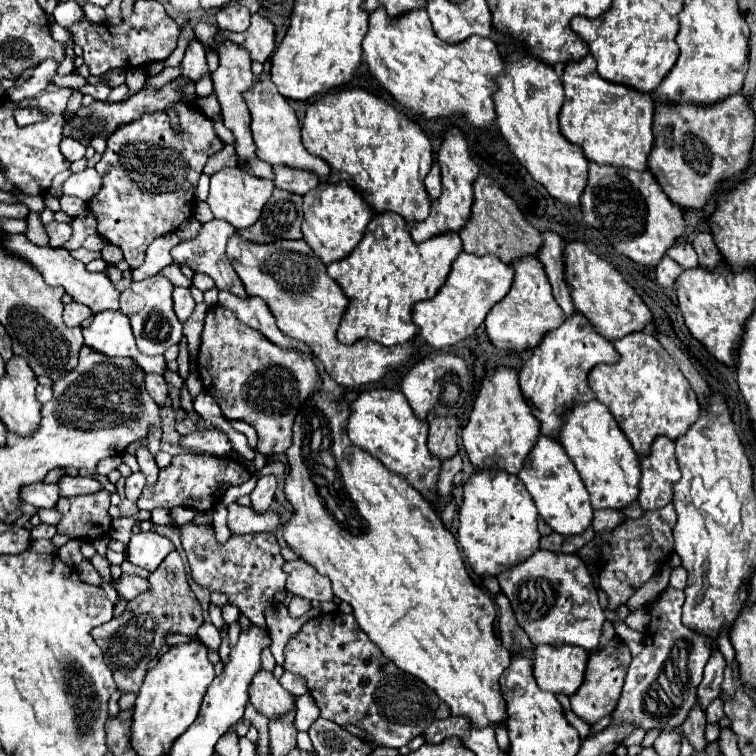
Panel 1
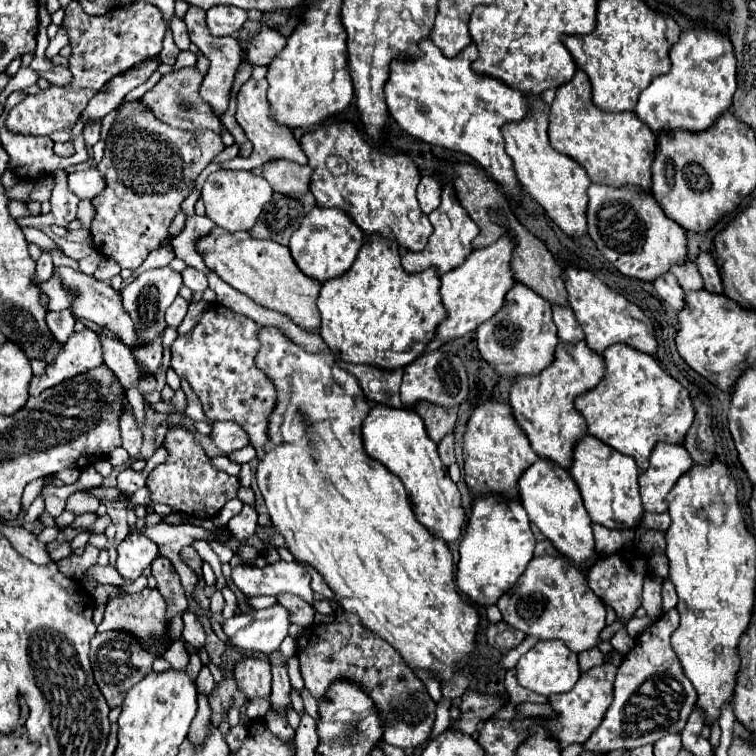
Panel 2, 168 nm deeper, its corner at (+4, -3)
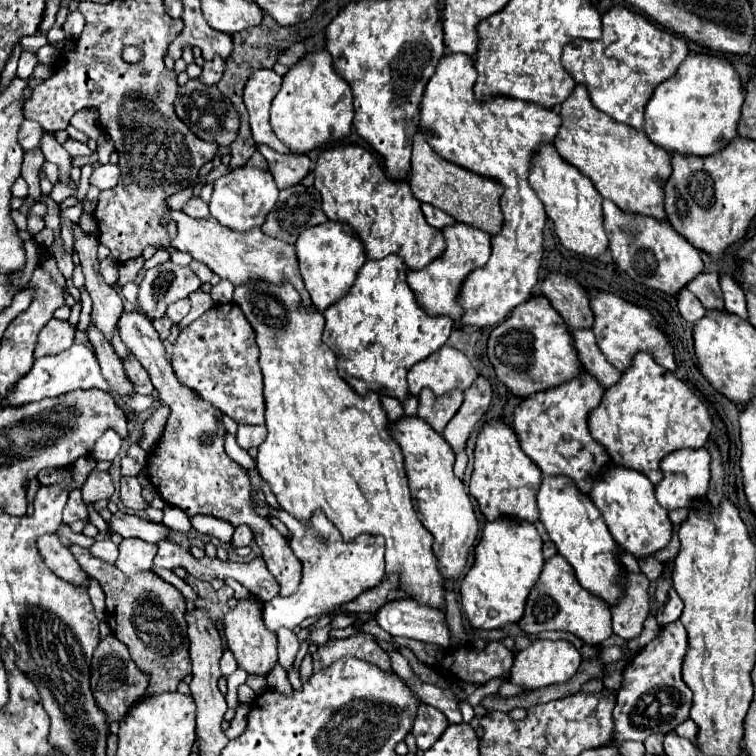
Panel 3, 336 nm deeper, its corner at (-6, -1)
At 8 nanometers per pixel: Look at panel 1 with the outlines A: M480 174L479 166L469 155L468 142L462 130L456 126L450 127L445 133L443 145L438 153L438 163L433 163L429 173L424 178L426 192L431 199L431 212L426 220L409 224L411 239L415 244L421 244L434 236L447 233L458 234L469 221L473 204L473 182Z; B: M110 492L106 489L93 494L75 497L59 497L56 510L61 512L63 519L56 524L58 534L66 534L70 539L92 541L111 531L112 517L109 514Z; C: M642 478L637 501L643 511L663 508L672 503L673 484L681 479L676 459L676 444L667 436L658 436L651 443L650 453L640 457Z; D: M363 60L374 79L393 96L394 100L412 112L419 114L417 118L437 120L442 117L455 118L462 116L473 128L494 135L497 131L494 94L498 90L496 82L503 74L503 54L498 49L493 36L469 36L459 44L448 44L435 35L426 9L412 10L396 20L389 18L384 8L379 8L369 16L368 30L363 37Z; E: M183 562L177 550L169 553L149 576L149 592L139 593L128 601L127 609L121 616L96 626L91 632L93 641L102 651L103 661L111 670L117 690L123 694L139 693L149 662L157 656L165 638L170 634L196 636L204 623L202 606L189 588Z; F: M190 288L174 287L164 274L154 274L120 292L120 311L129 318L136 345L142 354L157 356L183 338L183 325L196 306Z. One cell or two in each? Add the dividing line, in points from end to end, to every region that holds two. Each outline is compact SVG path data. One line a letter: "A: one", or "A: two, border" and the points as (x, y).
A: two, border (438, 163), (441, 193), (432, 201)
B: one
C: one
D: one
E: one
F: two, border (174, 287), (171, 295), (173, 311), (181, 322)

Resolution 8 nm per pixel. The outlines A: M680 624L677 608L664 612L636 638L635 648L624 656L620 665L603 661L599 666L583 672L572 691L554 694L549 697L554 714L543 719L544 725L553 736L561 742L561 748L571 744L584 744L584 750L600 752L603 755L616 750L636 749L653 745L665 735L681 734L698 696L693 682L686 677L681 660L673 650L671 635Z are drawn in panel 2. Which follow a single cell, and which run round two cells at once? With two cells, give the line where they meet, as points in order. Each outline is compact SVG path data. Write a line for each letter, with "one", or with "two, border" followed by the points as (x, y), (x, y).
A: two, border (618, 665), (613, 679), (612, 701), (606, 709), (603, 718), (584, 743)

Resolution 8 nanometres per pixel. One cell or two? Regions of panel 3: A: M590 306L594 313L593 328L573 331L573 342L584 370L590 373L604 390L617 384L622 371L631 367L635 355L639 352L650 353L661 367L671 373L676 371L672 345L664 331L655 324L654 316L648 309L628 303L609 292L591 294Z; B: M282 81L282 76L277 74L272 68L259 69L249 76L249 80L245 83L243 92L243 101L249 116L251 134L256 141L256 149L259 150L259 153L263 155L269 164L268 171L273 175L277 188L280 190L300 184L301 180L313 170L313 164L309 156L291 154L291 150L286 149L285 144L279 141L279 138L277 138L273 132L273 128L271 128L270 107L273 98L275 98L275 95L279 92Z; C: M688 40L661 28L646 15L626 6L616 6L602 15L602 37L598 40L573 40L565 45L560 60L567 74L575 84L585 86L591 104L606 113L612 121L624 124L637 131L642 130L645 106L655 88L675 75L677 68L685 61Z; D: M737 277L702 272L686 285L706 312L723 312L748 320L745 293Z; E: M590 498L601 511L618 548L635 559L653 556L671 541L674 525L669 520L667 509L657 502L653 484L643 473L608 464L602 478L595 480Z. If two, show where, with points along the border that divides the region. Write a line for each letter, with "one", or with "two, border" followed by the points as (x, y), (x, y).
A: two, border (592, 328), (596, 345), (602, 354), (613, 366), (621, 371)
B: two, border (256, 144), (264, 143), (277, 152), (290, 154)
C: one
D: two, border (720, 275), (719, 285), (725, 310)
E: one

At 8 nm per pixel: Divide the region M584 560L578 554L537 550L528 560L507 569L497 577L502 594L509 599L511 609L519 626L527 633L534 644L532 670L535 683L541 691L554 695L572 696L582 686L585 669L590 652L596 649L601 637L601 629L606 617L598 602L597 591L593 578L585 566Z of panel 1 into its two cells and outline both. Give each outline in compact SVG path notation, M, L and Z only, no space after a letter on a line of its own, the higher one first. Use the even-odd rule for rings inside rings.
M540 549L497 577L501 593L509 599L519 626L534 645L569 644L589 652L597 648L606 617L585 565L577 553Z
M569 644L534 645L532 670L541 691L572 696L582 686L590 652Z

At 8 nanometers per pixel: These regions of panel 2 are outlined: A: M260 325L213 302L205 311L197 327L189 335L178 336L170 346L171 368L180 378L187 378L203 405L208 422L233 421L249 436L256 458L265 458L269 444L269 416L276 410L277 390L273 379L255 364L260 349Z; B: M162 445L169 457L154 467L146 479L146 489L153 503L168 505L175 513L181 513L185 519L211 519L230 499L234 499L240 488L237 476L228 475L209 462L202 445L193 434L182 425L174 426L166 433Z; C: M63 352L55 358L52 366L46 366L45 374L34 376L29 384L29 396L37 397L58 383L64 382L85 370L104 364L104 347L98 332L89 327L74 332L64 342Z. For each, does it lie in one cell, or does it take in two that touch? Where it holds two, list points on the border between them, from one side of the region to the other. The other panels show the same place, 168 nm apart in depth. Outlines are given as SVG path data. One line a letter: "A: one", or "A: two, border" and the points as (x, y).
A: one
B: one
C: one

